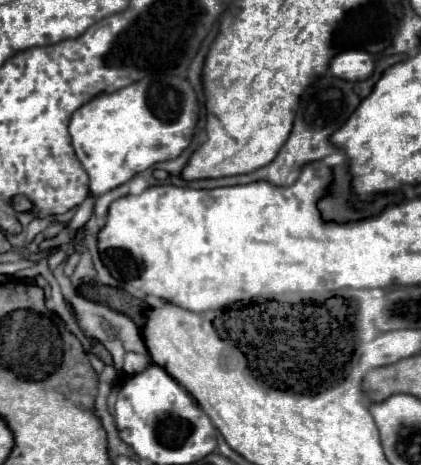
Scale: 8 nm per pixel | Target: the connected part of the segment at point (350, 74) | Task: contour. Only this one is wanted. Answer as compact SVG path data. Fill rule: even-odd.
M342 52L338 56L334 56L334 60L330 62L330 72L342 80L348 82L358 82L358 80L366 80L374 70L374 60L368 52Z

